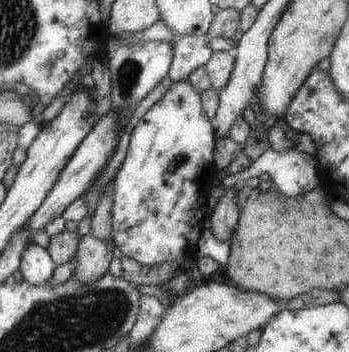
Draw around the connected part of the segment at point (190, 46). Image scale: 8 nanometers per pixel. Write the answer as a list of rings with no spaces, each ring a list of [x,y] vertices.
[[[198,34],[198,36],[180,36],[171,44],[172,45],[172,60],[164,76],[164,80],[160,83],[160,86],[154,88],[154,96],[162,98],[164,92],[180,82],[180,80],[186,80],[186,77],[198,66],[202,66],[210,55],[212,54],[212,48],[208,46],[208,40],[210,37],[205,34]]]

